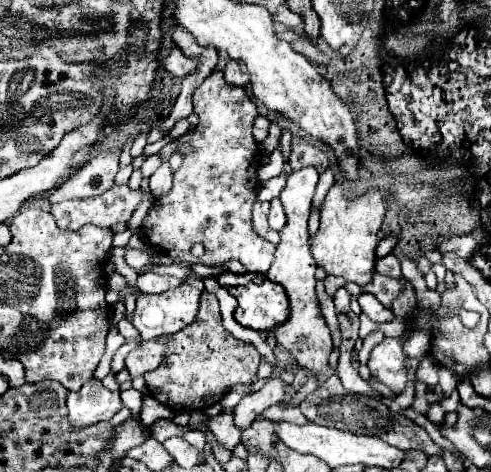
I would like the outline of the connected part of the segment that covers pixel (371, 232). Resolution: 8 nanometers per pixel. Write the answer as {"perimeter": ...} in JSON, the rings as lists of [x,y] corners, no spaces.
{"perimeter":[[[334,183],[324,197],[324,205],[320,209],[320,229],[312,237],[312,255],[316,265],[324,267],[326,273],[342,275],[346,281],[354,281],[358,285],[366,285],[372,281],[374,271],[374,249],[378,245],[378,229],[386,215],[386,203],[380,191],[372,191],[372,187],[360,197],[344,195],[346,183]]]}

